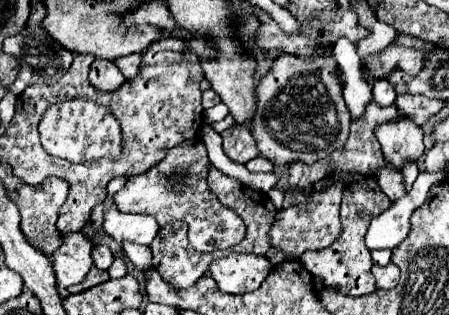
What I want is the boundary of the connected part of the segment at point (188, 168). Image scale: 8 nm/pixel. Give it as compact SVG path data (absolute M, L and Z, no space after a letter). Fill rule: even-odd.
M200 139L184 141L166 153L166 159L150 167L146 173L128 179L124 189L114 195L114 203L122 213L144 213L152 215L160 227L170 221L188 223L188 239L196 251L218 251L240 243L246 235L244 221L228 207L224 207L216 195L208 191L208 155Z

